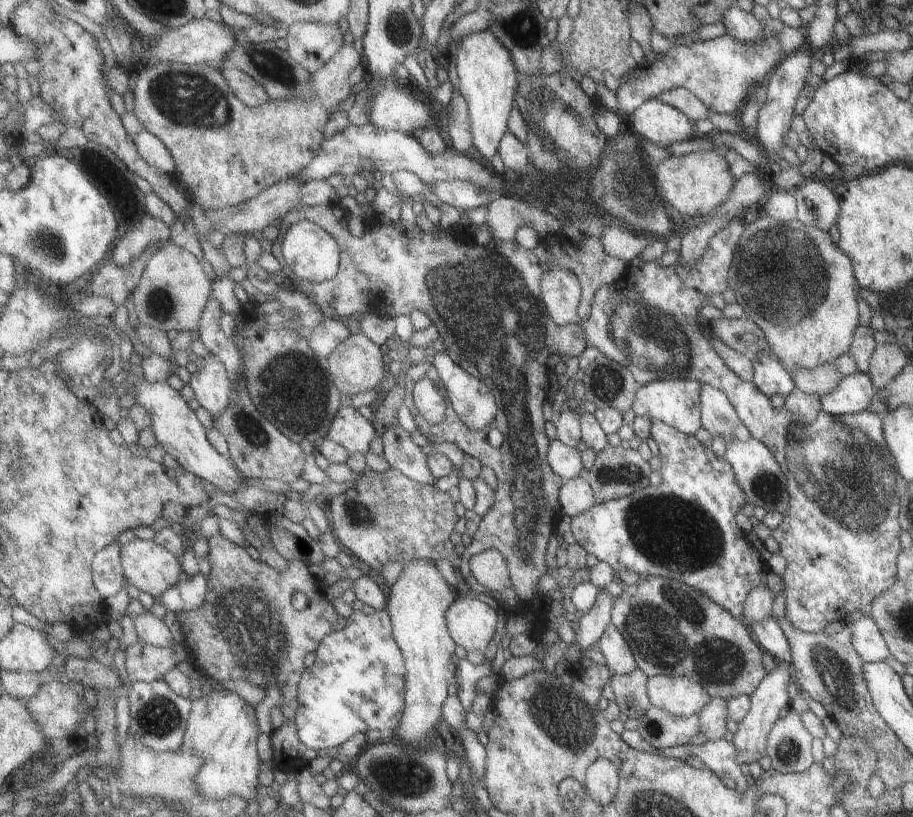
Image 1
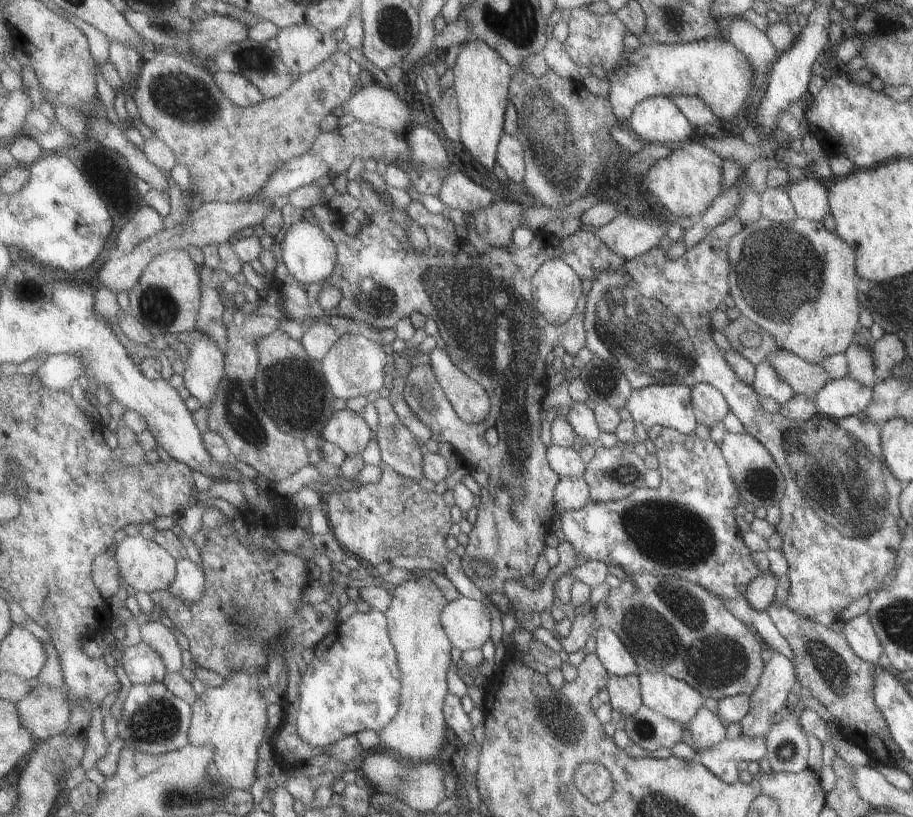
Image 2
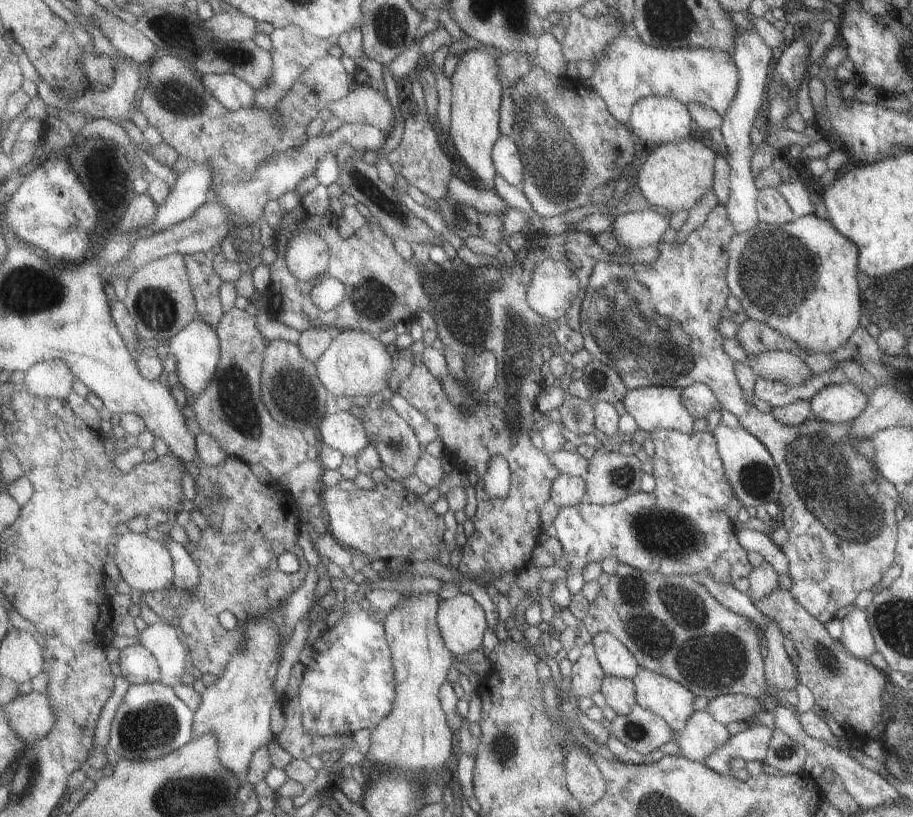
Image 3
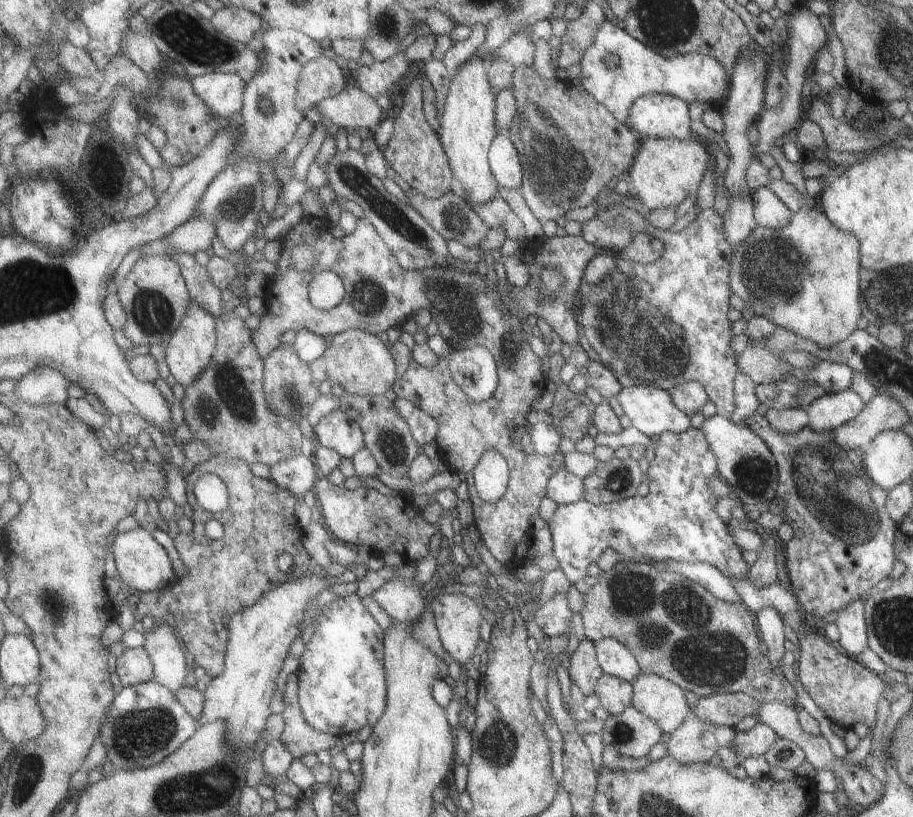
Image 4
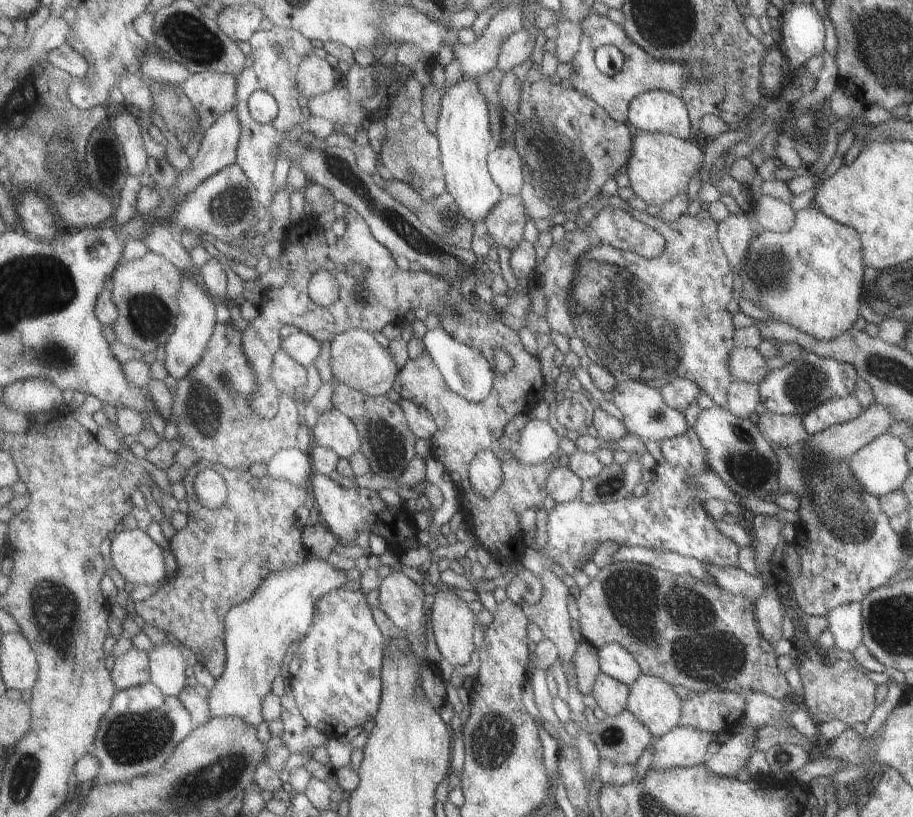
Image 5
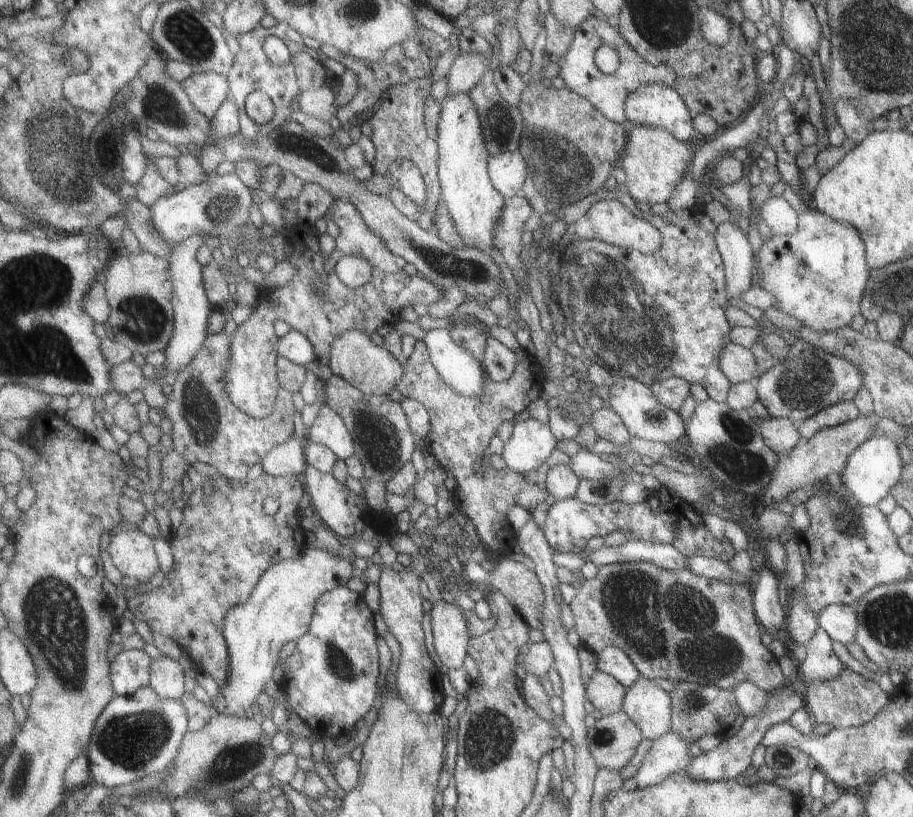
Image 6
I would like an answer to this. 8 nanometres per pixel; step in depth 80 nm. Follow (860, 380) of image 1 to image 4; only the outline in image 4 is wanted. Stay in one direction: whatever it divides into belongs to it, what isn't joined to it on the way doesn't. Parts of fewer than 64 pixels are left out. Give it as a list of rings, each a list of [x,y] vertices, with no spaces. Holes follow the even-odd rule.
[[[849,388],[835,394],[824,394],[806,408],[806,426],[813,432],[837,428],[852,420],[863,408],[861,398]]]

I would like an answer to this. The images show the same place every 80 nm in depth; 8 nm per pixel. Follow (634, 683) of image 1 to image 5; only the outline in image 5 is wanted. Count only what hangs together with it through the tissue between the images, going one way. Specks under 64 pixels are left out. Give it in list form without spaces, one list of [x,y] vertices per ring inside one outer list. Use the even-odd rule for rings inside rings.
[[[600,673],[591,695],[607,716],[621,715],[626,710],[632,686]]]

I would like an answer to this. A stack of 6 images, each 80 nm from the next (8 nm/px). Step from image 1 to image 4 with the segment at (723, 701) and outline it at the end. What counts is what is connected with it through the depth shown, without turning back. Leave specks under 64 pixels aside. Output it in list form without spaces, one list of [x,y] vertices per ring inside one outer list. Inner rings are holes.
[[[691,716],[677,731],[665,736],[666,756],[683,764],[710,763],[719,748],[731,747],[738,732]]]

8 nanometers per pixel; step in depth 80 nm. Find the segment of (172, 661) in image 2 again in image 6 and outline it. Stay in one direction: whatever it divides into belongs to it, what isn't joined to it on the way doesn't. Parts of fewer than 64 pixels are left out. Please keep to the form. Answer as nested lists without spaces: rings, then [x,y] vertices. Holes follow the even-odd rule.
[[[163,655],[155,660],[150,678],[153,692],[165,700],[179,700],[185,693],[185,672],[179,660]]]

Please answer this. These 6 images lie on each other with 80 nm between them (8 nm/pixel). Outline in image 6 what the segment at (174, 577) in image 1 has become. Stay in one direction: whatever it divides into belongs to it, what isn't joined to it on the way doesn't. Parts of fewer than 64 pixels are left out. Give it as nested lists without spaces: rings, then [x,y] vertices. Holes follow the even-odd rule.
[[[139,528],[118,529],[112,533],[107,550],[122,575],[138,582],[151,581],[161,568],[153,538]]]

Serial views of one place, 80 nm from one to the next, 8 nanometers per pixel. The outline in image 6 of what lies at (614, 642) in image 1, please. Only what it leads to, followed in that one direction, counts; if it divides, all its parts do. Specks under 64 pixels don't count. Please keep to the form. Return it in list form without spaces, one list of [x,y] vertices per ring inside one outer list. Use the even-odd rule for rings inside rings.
[[[615,646],[605,648],[598,655],[598,670],[613,676],[627,689],[632,688],[633,684],[642,678],[641,672],[633,664],[633,660],[621,648]]]

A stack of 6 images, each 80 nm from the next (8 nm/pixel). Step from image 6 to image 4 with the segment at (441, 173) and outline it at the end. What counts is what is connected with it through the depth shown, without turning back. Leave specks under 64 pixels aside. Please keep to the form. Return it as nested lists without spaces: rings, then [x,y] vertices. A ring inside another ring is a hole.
[[[470,58],[453,76],[450,89],[443,104],[441,125],[437,131],[443,146],[445,156],[451,166],[454,189],[471,208],[477,204],[487,204],[500,194],[500,186],[493,176],[489,164],[489,152],[497,139],[497,124],[495,124],[495,100],[497,94],[489,82],[489,68],[492,62]]]

